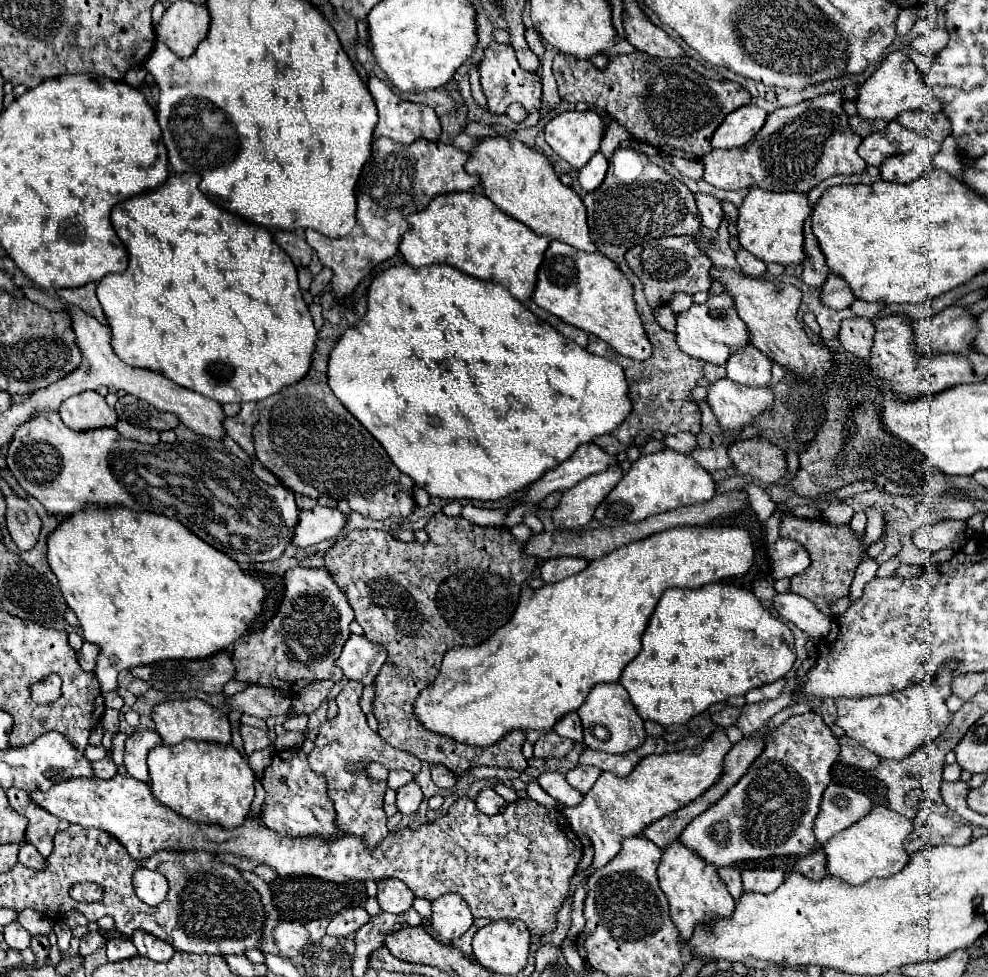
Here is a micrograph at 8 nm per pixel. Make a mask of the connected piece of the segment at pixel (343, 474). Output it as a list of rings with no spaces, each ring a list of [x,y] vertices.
[[[324,292],[320,298],[322,310],[324,310],[324,326],[320,328],[320,338],[316,352],[312,356],[312,366],[308,374],[288,390],[282,390],[276,396],[270,396],[266,400],[258,402],[260,420],[254,424],[254,444],[256,444],[256,458],[292,492],[304,494],[304,496],[330,496],[336,500],[346,500],[352,510],[360,512],[362,516],[384,520],[390,516],[410,516],[416,510],[414,502],[414,480],[404,476],[390,460],[386,450],[380,446],[376,438],[338,402],[338,398],[332,394],[328,386],[326,376],[326,362],[328,354],[336,346],[338,338],[354,326],[356,316],[354,312],[346,310],[332,292]]]

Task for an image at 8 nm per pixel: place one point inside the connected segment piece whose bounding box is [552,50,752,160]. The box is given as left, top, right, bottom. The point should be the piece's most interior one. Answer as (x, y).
(675, 109)

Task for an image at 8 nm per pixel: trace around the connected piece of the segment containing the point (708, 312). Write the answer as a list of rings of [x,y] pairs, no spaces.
[[[722,292],[718,296],[710,296],[708,302],[704,304],[692,304],[688,312],[678,316],[676,342],[686,354],[720,366],[728,362],[728,356],[732,352],[744,348],[750,342],[750,334],[748,334],[746,324],[736,314],[734,300],[726,292]]]

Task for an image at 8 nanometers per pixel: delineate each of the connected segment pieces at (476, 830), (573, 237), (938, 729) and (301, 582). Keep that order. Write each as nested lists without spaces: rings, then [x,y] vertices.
[[[116,774],[110,780],[100,780],[100,778],[76,778],[68,782],[60,782],[56,786],[50,786],[46,792],[44,790],[32,790],[28,792],[32,802],[40,804],[46,812],[60,820],[68,820],[70,824],[80,824],[80,826],[92,826],[92,828],[102,828],[116,836],[124,848],[132,854],[132,858],[148,858],[156,850],[182,850],[182,852],[196,852],[196,850],[206,850],[212,854],[240,854],[254,858],[262,864],[272,866],[278,876],[316,876],[322,880],[330,882],[348,882],[348,880],[384,880],[384,878],[398,878],[402,880],[414,896],[426,898],[434,902],[442,894],[458,894],[462,896],[474,918],[490,918],[490,920],[522,920],[530,934],[542,936],[546,932],[554,930],[554,920],[556,912],[562,908],[562,902],[568,896],[568,884],[570,878],[574,876],[576,864],[582,858],[582,842],[580,838],[572,832],[568,826],[564,814],[554,808],[548,810],[534,802],[532,798],[522,798],[504,808],[504,812],[496,816],[486,816],[482,814],[476,804],[468,798],[458,798],[454,806],[450,806],[450,812],[442,818],[438,818],[434,824],[422,824],[420,830],[402,830],[402,832],[390,832],[374,850],[364,848],[360,838],[354,838],[352,834],[344,834],[340,838],[330,840],[328,844],[322,842],[320,838],[284,838],[252,820],[246,820],[242,826],[234,830],[224,830],[216,824],[204,826],[192,820],[186,820],[184,816],[172,812],[170,808],[162,806],[150,792],[150,786],[140,780],[132,780],[130,776],[120,776]]]
[[[486,138],[482,140],[468,158],[466,164],[468,174],[476,174],[482,178],[482,186],[486,188],[486,196],[500,206],[508,216],[520,220],[536,234],[546,234],[554,240],[566,242],[582,252],[594,252],[596,246],[588,236],[586,224],[586,208],[580,196],[560,182],[554,174],[554,168],[546,156],[518,142],[516,138]]]
[[[948,661],[938,672],[934,682],[912,684],[900,692],[872,696],[872,698],[836,698],[836,724],[854,738],[862,748],[874,752],[880,758],[902,760],[916,748],[932,742],[952,722],[952,712],[946,708],[946,698],[952,694],[950,682],[954,678],[956,661]]]
[[[296,566],[288,570],[286,572],[286,594],[284,594],[278,614],[266,624],[262,632],[252,632],[234,644],[234,650],[232,650],[232,662],[236,668],[234,680],[244,682],[244,684],[272,686],[272,688],[284,690],[286,694],[296,694],[316,680],[338,682],[344,674],[336,666],[336,658],[340,656],[342,646],[350,636],[348,626],[352,620],[354,620],[354,612],[348,606],[346,596],[340,594],[340,588],[334,584],[334,580],[324,568]]]

